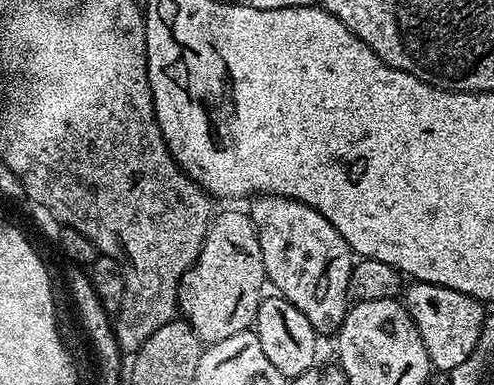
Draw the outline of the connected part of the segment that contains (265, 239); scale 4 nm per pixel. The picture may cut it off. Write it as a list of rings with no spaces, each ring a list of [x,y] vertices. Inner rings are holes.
[[[255,196],[248,201],[247,211],[263,250],[265,278],[270,285],[319,334],[336,333],[351,307],[349,279],[353,273],[355,253],[349,243],[311,206],[282,196]]]

